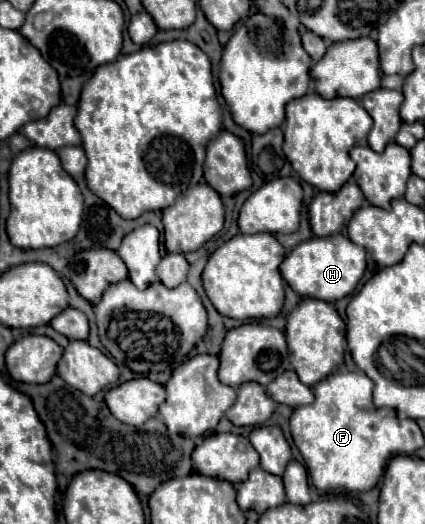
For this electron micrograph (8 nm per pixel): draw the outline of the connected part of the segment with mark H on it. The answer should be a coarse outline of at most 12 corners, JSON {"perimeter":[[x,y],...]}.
{"perimeter":[[343,235],[299,243],[279,265],[301,295],[337,301],[363,277]]}

